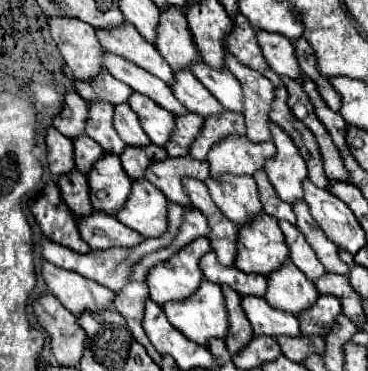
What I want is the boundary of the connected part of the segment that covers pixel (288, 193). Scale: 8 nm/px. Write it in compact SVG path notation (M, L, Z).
M270 123L270 131L276 145L276 157L266 161L264 171L268 173L268 179L274 185L278 197L294 205L294 201L304 199L302 183L304 179L308 179L306 161L302 161L302 155L298 153L294 141L290 141L290 137L286 137L286 133L278 125Z

